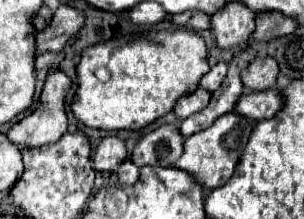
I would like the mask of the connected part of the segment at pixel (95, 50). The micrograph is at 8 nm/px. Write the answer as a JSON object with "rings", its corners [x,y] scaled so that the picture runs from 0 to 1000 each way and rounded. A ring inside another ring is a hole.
{"rings":[[[497,137],[457,164],[372,174],[339,192],[339,210],[313,201],[280,219],[266,247],[266,283],[253,301],[253,475],[234,475],[240,521],[299,584],[332,594],[457,594],[516,548],[523,530],[569,502],[576,466],[602,429],[628,429],[648,402],[655,356],[681,338],[681,210],[674,183],[648,146],[609,137]],[[313,320],[339,320],[339,365],[322,361]]]}

